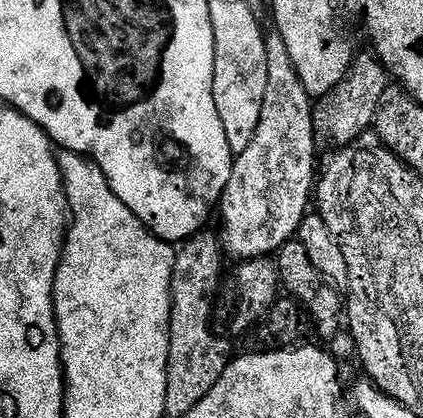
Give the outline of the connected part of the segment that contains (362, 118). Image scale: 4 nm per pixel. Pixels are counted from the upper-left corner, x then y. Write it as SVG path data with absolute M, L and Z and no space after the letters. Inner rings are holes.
M369 51L358 52L349 64L345 78L330 93L316 98L313 107L314 130L324 140L326 137L327 140L334 141L334 146L350 145L355 138L372 130L379 99L383 99L383 91L387 91L390 84L389 70L377 60L376 56Z

